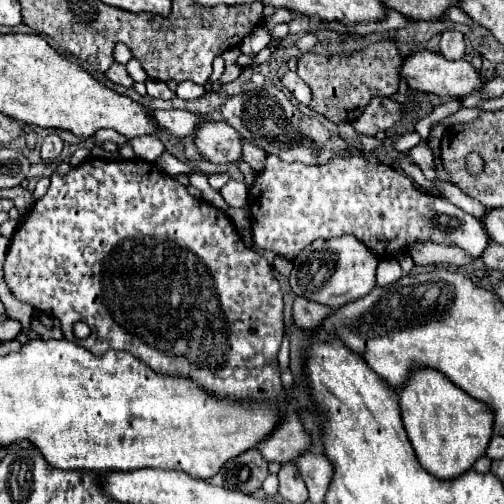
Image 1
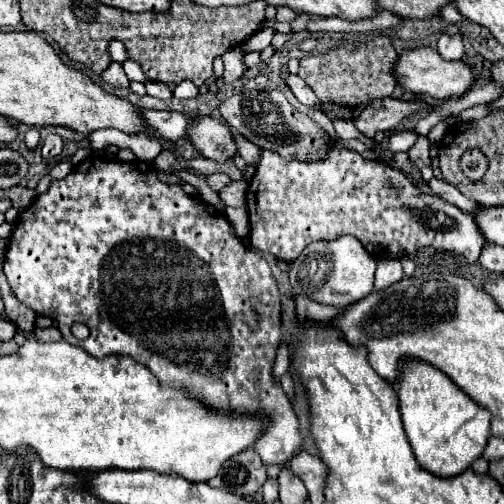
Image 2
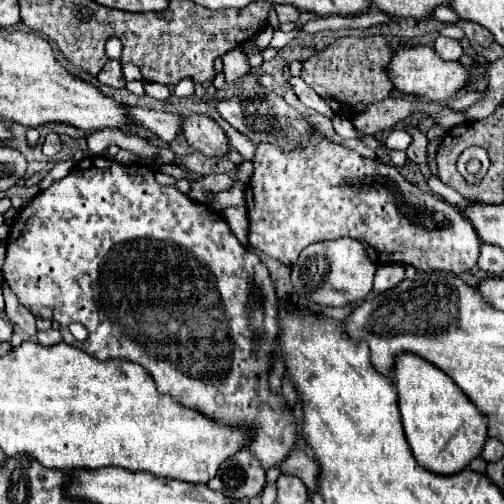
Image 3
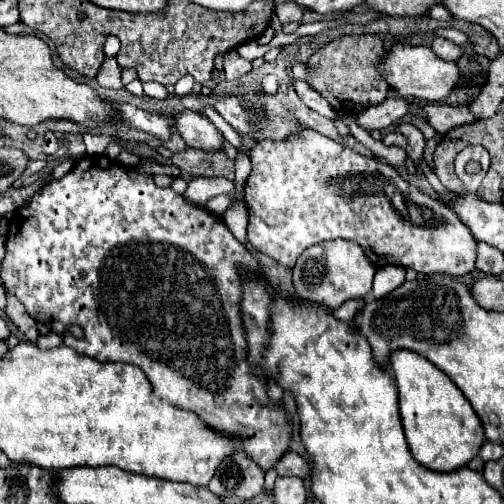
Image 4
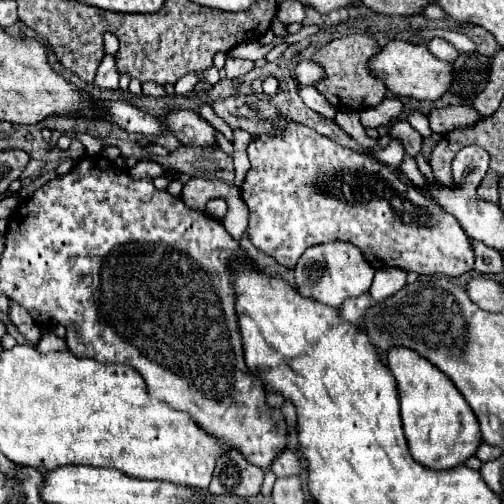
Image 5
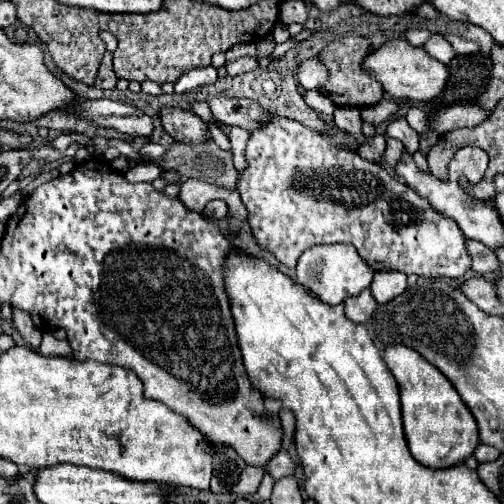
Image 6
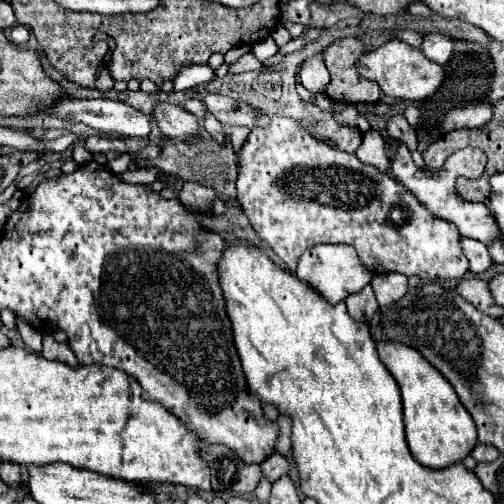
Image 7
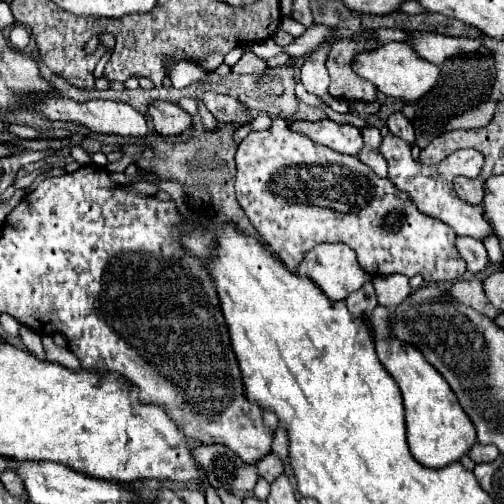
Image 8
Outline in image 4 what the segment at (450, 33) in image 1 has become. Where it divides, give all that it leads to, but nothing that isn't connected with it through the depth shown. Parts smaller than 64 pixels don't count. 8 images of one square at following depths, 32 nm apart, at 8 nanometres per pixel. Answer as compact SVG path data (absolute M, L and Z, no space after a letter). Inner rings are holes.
M434 38L430 48L432 48L432 52L434 52L438 58L442 58L442 60L458 60L460 54L462 54L462 50L460 50L454 42L450 42L450 40L446 40L446 38Z

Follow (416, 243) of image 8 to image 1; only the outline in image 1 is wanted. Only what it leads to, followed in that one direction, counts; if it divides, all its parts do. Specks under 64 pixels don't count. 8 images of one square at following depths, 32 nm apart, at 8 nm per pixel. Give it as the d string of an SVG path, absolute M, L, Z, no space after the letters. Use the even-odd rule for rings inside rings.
M266 154L264 168L248 190L248 208L254 246L286 260L294 260L318 238L328 240L344 234L356 236L376 258L410 252L416 242L454 244L472 258L478 258L488 246L488 234L478 218L444 198L420 192L396 168L358 154L334 156L330 162L314 166L288 164L274 154Z

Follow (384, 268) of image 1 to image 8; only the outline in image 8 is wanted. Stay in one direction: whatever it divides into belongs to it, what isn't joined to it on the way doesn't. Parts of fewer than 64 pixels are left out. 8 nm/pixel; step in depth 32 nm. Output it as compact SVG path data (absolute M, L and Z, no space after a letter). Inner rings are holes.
M404 274L374 278L374 288L376 288L378 302L380 302L382 306L388 306L388 308L396 308L396 306L402 304L402 302L408 298L408 294L410 294L408 276L404 276Z

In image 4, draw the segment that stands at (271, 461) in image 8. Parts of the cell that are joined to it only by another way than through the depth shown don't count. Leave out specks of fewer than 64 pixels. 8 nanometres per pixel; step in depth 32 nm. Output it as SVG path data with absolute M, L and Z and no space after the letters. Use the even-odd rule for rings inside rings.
M286 452L274 464L274 470L278 472L278 476L300 476L300 478L308 478L310 476L308 462L300 454L296 454L296 452Z

